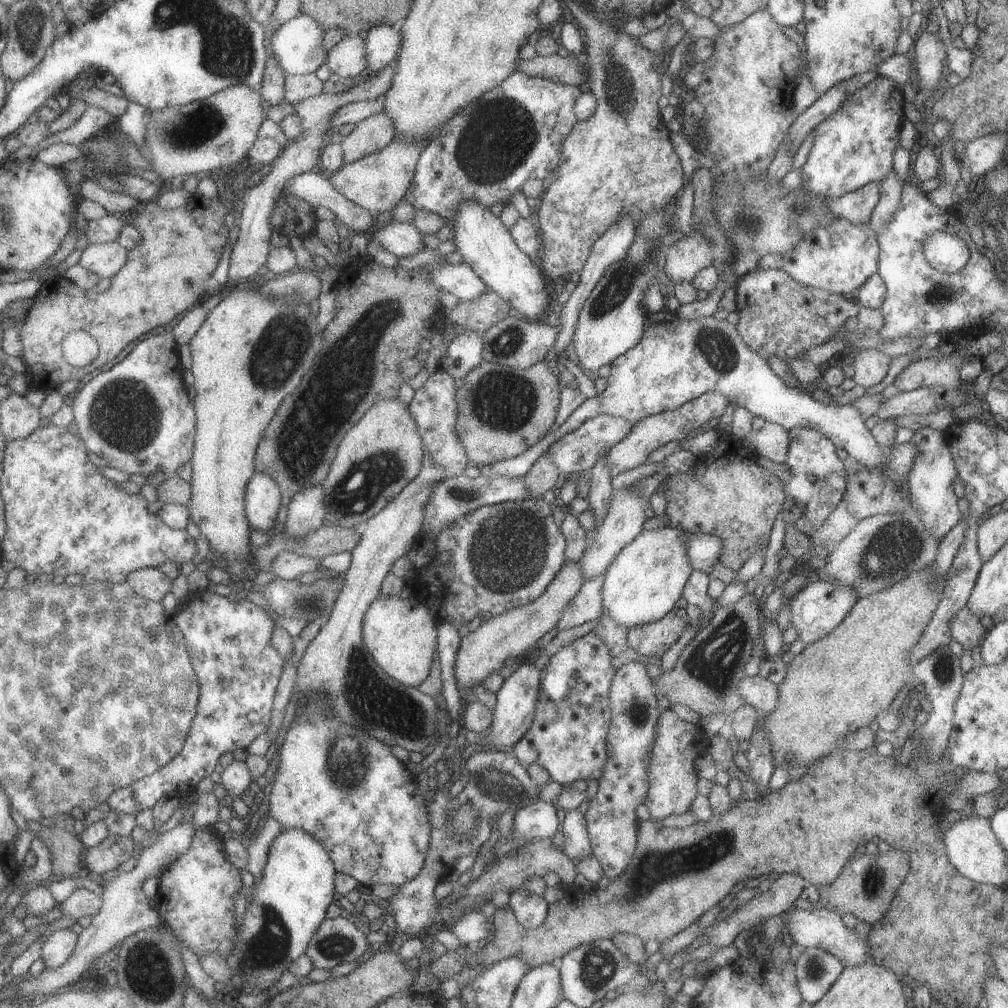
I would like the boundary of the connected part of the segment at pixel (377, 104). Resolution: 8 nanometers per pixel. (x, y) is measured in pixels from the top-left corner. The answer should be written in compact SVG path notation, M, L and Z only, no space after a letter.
M382 96L374 101L356 101L347 104L332 115L330 130L339 129L344 124L361 123L371 116L384 112L386 99L387 96Z

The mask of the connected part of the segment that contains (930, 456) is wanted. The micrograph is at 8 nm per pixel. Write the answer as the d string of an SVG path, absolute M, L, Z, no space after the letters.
M922 427L914 431L910 442L919 452L907 476L912 504L928 532L940 540L963 517L959 509L959 498L952 488L957 470L951 454L951 446L946 431L932 427Z

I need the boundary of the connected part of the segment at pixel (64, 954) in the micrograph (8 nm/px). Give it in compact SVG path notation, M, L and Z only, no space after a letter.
M72 927L58 929L52 933L41 949L41 958L45 967L60 967L66 964L76 952L80 937Z

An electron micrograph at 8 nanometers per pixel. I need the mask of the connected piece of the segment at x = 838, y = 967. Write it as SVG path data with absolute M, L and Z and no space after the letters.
M820 947L802 951L793 971L801 997L813 1005L830 990L845 967L837 956Z

